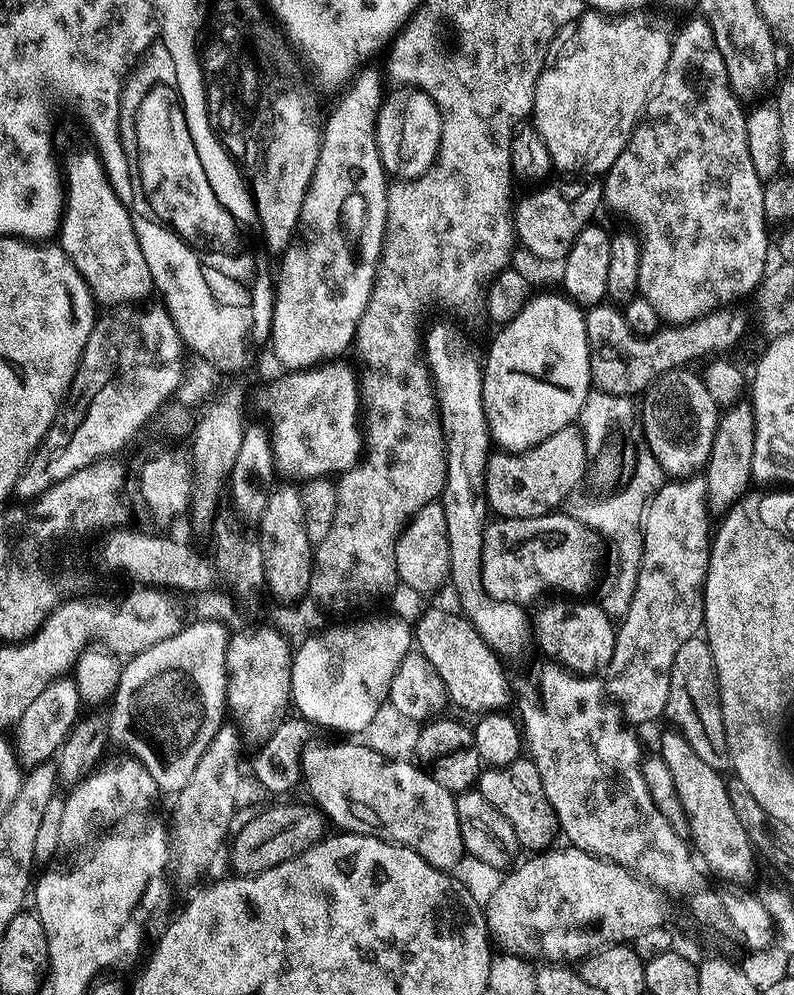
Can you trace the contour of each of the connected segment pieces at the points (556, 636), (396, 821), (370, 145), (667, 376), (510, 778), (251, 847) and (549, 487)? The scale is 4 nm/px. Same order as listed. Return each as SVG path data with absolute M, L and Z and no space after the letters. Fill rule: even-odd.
M580 602L576 609L569 616L564 616L560 620L560 612L556 608L544 608L540 612L540 621L535 621L534 630L540 634L540 644L552 656L557 656L559 663L563 667L577 674L596 674L596 671L603 666L608 660L608 655L612 652L612 647L616 644L616 636L612 633L612 624L608 621L608 616L603 607L599 603L584 604L588 602Z
M367 743L330 744L326 748L307 747L302 754L302 776L308 779L308 788L312 791L311 799L329 817L340 820L344 816L344 800L352 811L352 816L360 824L365 824L369 833L382 840L400 844L403 848L414 850L430 866L441 870L452 870L452 867L466 856L464 850L464 830L462 813L456 808L457 797L447 792L434 777L414 765L407 759L387 760L378 754Z
M363 72L353 81L348 94L341 97L339 103L331 111L328 117L328 126L320 156L316 159L316 169L312 175L312 180L308 183L308 193L304 195L300 219L296 223L296 234L292 238L292 243L283 249L284 257L280 260L280 276L274 280L274 299L270 309L272 316L272 352L276 355L276 360L281 364L284 370L307 370L315 368L325 362L332 362L337 359L340 352L340 344L336 341L336 332L340 335L340 340L344 344L351 345L356 338L356 327L365 306L368 305L370 290L372 289L372 279L375 276L375 266L380 259L380 246L384 240L384 219L388 209L388 187L386 185L386 169L382 155L376 145L376 122L379 114L382 91L380 92L380 76L376 72Z
M675 370L671 372L665 373L663 376L657 377L654 383L647 389L646 397L644 400L644 418L642 414L642 424L644 420L644 441L643 443L652 452L654 458L658 460L658 465L661 466L664 471L665 477L668 478L692 478L697 475L696 472L705 467L707 465L708 459L710 458L710 450L712 449L712 443L714 442L714 434L716 433L716 425L718 423L718 409L716 407L716 403L714 402L714 398L710 396L706 386L704 385L703 379L699 375L691 376L690 373L686 372L688 370Z
M521 758L504 768L485 767L478 781L479 795L494 810L498 810L501 821L509 824L516 835L517 845L529 848L529 853L539 854L551 849L558 836L556 810L547 797L538 766L531 759Z
M315 803L276 804L265 812L257 814L240 828L236 841L232 844L232 864L237 873L255 874L278 866L290 858L300 856L325 839L324 820L326 816Z
M575 423L524 452L497 451L497 456L489 458L488 473L484 476L487 507L500 518L549 515L561 507L562 498L579 486L588 468L588 451L589 445Z

